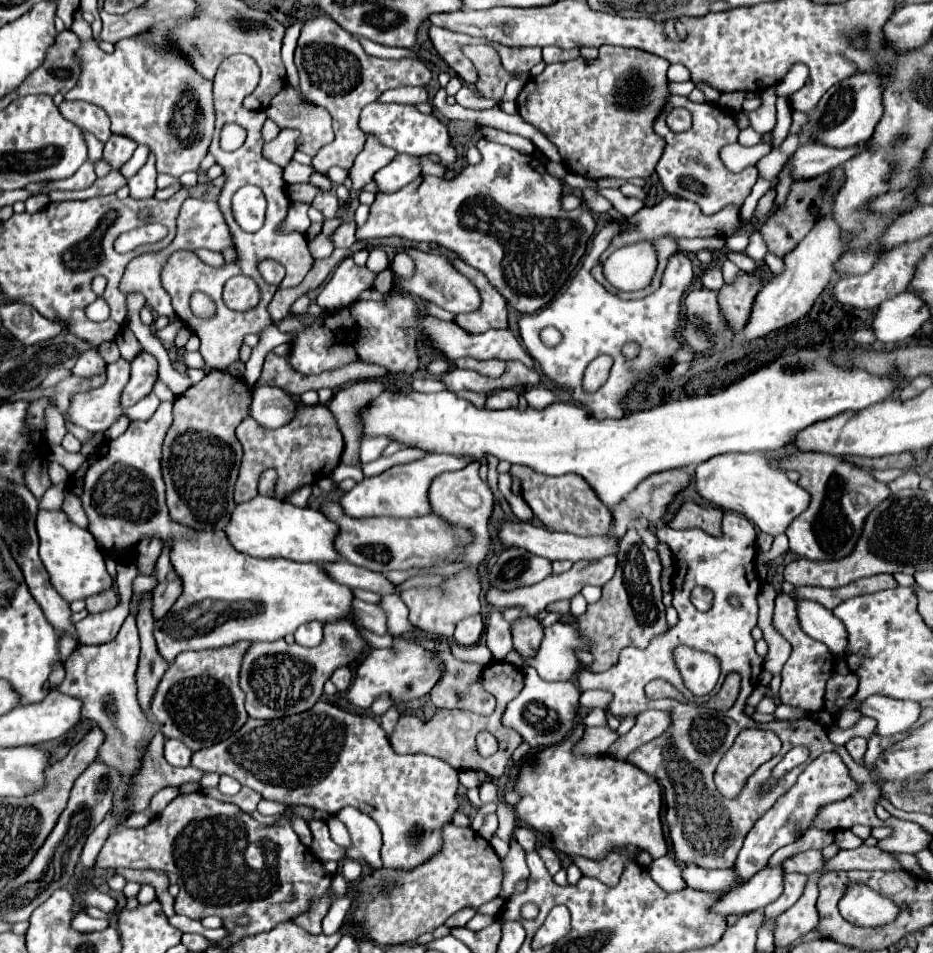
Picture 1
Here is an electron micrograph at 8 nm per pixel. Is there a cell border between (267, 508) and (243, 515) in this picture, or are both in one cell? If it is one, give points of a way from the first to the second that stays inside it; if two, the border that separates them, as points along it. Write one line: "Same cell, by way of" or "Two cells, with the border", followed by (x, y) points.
Same cell, by way of (255, 517)

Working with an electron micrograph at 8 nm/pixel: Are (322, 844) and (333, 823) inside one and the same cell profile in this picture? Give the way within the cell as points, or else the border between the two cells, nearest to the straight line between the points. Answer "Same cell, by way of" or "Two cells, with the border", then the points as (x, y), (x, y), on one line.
Two cells, with the border (327, 822), (332, 841), (334, 841), (334, 843), (337, 843), (340, 847), (345, 848)

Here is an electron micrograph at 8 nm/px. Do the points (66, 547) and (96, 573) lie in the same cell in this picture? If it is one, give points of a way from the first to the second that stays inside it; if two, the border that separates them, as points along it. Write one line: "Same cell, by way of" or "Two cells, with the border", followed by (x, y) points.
Same cell, by way of (82, 556)

